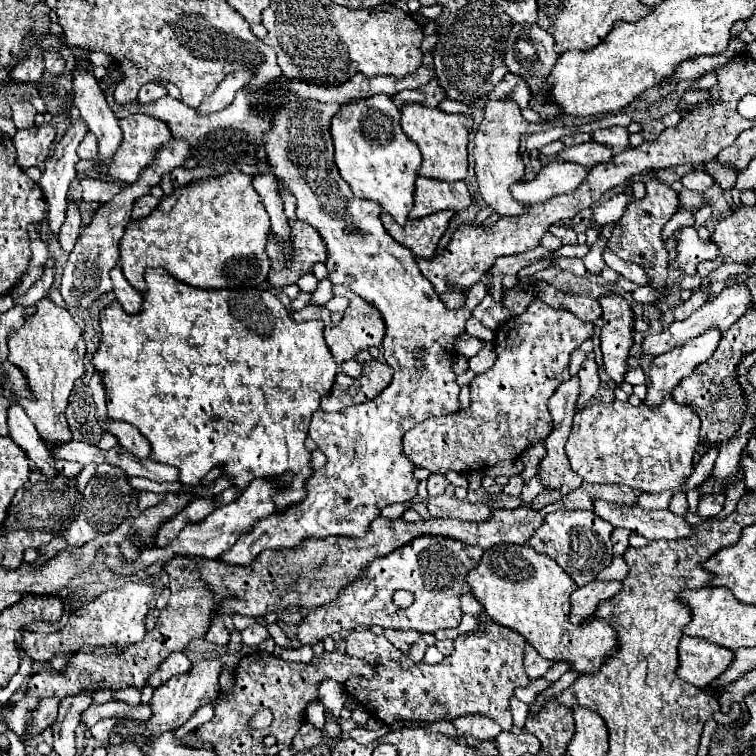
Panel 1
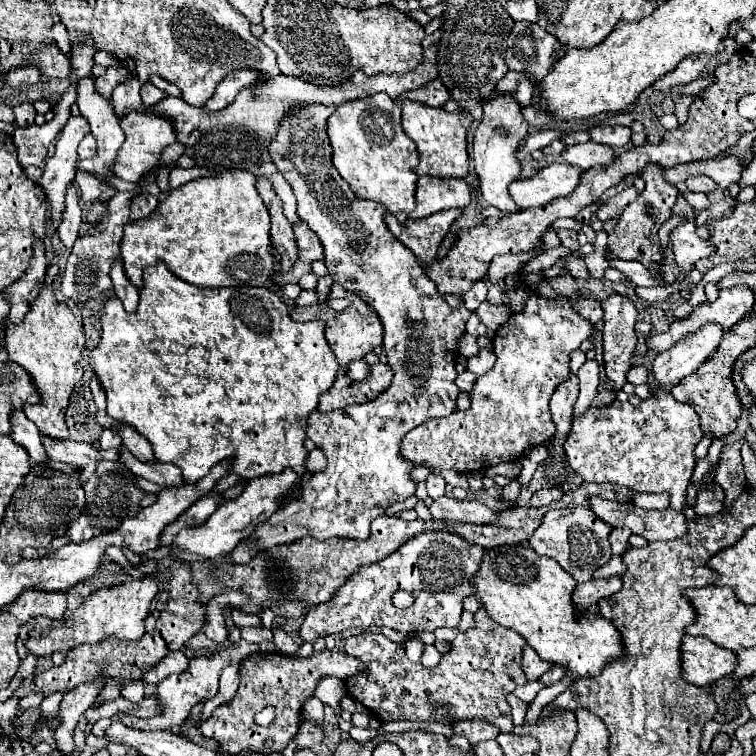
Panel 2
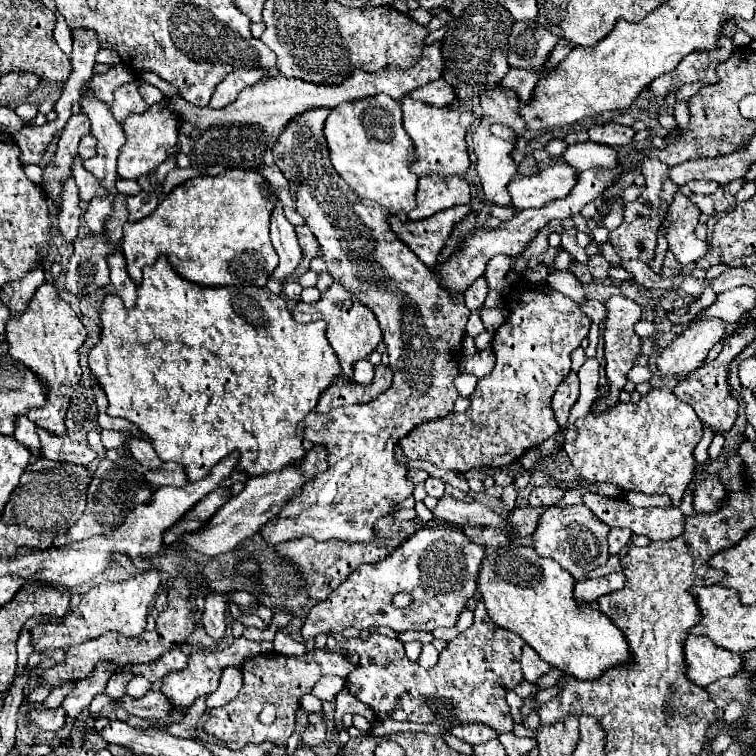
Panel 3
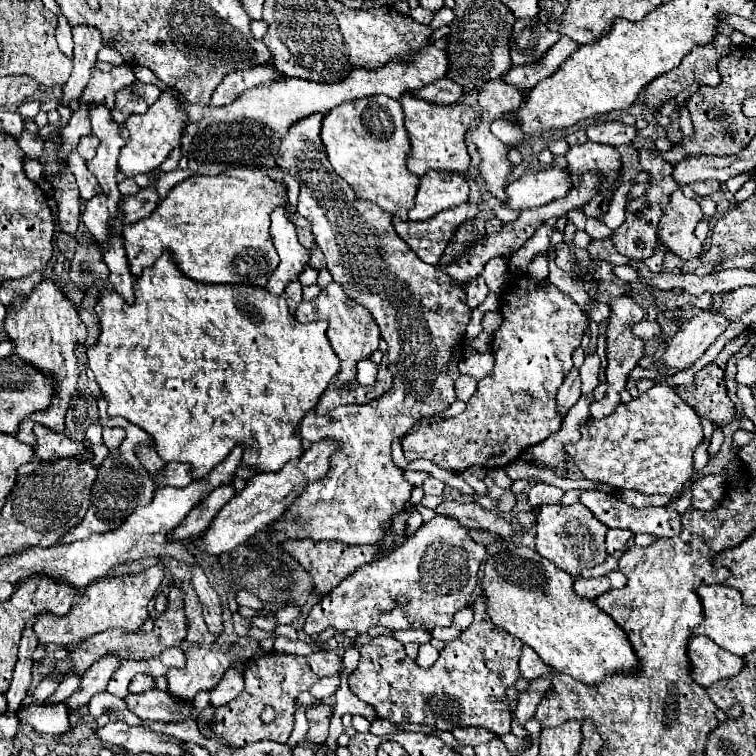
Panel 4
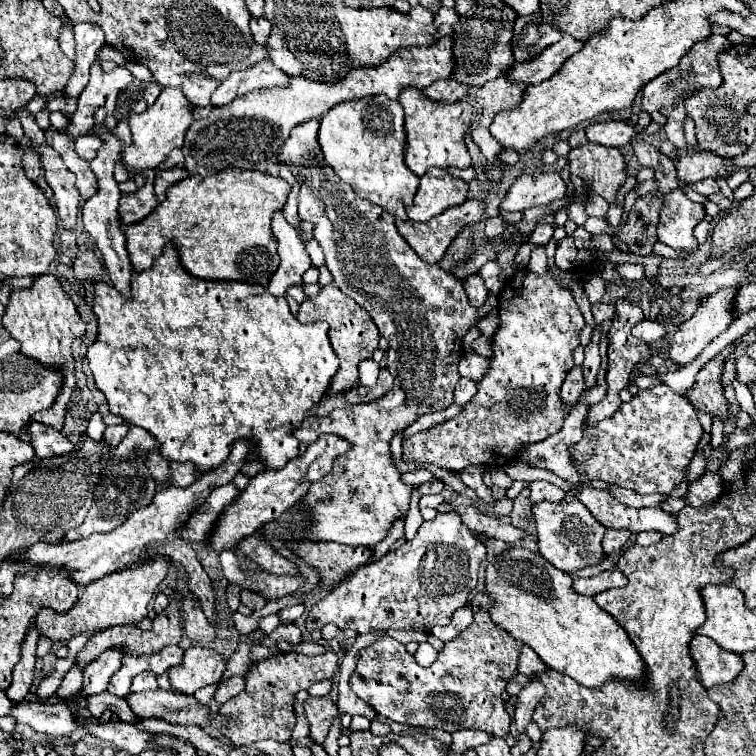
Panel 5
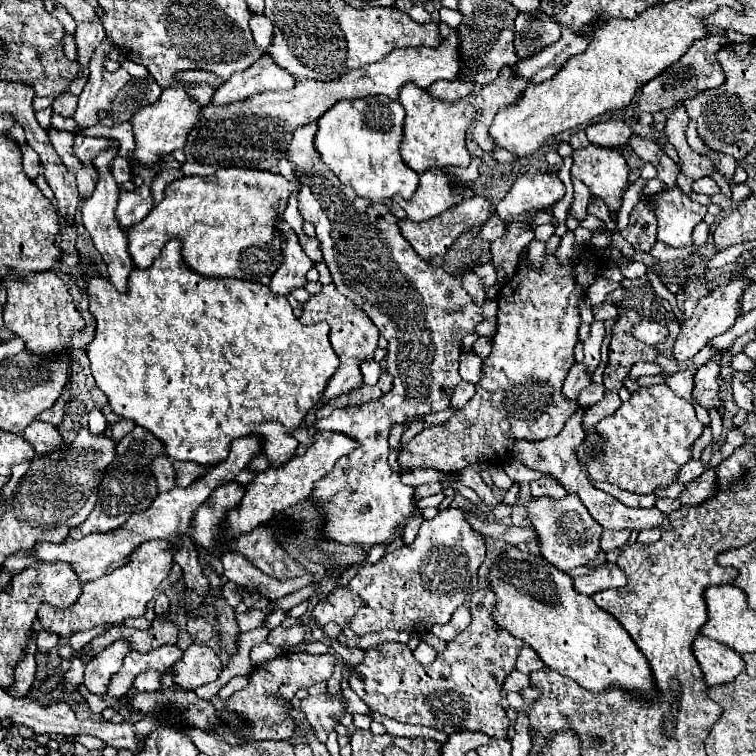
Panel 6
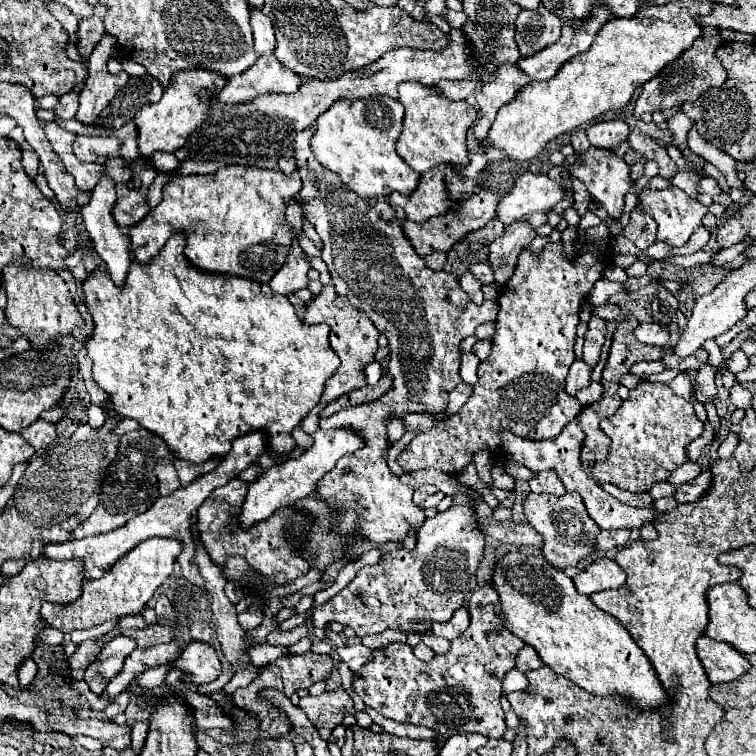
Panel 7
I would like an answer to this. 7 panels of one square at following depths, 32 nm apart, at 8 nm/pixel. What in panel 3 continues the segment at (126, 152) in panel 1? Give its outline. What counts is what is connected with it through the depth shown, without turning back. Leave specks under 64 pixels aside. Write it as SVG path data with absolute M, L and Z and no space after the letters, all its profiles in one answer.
M162 102L150 106L144 114L130 114L122 122L122 128L126 132L126 144L118 154L116 172L120 178L126 180L138 180L138 176L156 170L164 162L168 148L172 148L178 142L178 118L176 114L170 114L170 110L162 106Z

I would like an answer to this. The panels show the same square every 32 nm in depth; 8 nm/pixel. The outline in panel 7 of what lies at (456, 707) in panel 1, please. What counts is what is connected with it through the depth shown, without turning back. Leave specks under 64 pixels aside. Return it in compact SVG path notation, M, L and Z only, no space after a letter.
M490 584L472 592L468 600L468 610L472 618L470 626L456 640L450 642L450 650L446 654L434 656L434 660L428 664L420 662L408 644L396 642L396 644L388 644L384 648L372 650L370 660L354 674L354 680L352 680L354 692L364 700L366 706L374 708L382 716L392 718L396 722L424 724L424 726L436 728L446 738L458 732L478 732L488 738L502 738L506 730L506 718L500 706L502 680L506 672L514 668L514 658L518 650L524 646L524 642L502 626L498 604L500 604L498 594Z

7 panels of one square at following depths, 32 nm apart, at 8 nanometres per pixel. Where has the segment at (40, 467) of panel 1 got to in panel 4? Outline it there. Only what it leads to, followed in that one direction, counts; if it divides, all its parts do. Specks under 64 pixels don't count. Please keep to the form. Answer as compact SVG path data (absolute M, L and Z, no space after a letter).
M24 420L22 426L18 426L18 432L16 432L16 438L24 444L30 444L32 448L36 446L36 436L34 436L34 422L32 420Z

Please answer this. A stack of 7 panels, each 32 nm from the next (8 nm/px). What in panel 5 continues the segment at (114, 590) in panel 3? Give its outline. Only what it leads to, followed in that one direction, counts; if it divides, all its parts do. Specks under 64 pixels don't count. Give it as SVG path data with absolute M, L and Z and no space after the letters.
M154 556L152 560L154 562L146 566L138 566L134 570L112 572L100 580L90 582L88 586L82 588L78 602L66 614L56 614L52 610L42 608L36 616L36 628L40 636L52 642L70 642L78 634L100 632L110 626L136 626L140 620L148 616L146 606L152 600L158 584L166 578L166 572L168 572L168 560L164 556Z

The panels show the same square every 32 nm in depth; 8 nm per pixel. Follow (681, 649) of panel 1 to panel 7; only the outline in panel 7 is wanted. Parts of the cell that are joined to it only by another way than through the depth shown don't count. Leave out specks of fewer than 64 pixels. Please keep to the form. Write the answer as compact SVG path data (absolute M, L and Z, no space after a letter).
M700 636L696 640L696 654L706 670L710 684L736 680L750 668L750 662L744 658L744 654L734 650L730 644L712 640L708 636Z

